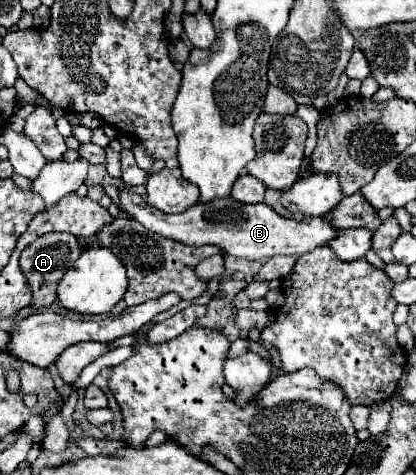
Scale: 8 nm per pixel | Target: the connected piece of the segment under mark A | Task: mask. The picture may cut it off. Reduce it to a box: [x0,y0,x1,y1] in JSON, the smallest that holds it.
[19,233,83,309]

